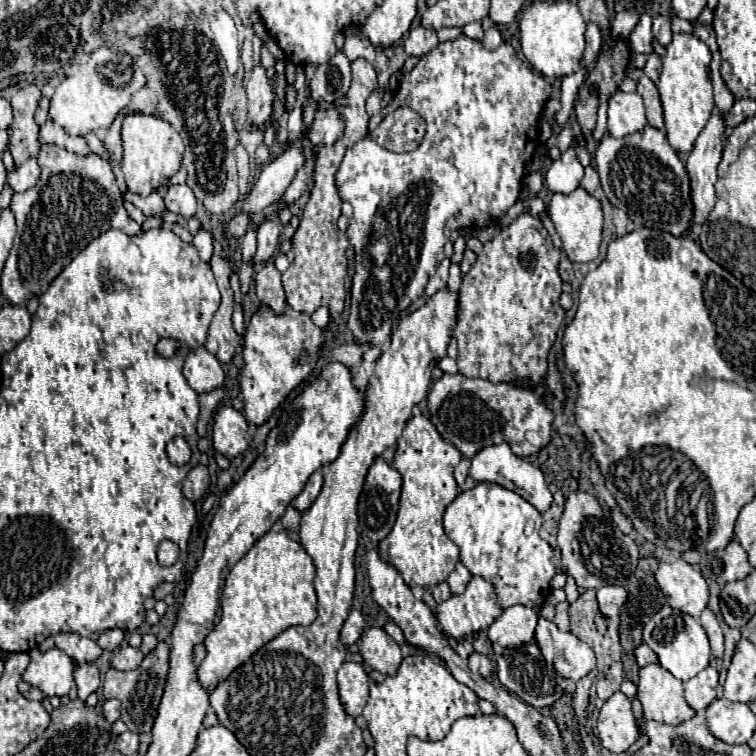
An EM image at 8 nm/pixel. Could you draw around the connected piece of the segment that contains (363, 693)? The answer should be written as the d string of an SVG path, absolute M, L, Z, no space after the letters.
M345 662L337 672L341 704L349 716L359 716L369 700L369 678L361 664Z

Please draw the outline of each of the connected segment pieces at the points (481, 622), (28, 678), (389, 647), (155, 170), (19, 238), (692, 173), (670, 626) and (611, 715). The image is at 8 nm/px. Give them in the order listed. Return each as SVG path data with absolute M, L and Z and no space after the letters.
M473 576L471 582L467 584L467 590L463 594L457 594L457 596L451 596L449 600L437 604L437 610L435 610L435 618L437 618L437 628L447 636L447 638L453 638L453 640L461 640L461 638L467 638L467 636L473 636L475 632L483 632L487 630L495 618L501 614L501 608L497 606L497 596L493 592L493 586L479 578L479 576Z
M59 648L39 652L31 650L31 662L23 672L23 680L39 688L45 696L65 696L75 686L73 660Z
M369 628L361 636L359 652L367 666L387 676L393 676L401 664L401 648L383 628Z
M131 114L123 122L123 148L125 152L121 168L127 180L127 188L139 196L149 196L151 192L165 186L165 182L179 170L185 146L169 122L153 114Z
M45 144L39 150L37 162L41 168L37 184L23 194L13 194L11 200L17 234L1 274L1 294L15 306L23 306L29 298L41 296L77 256L75 250L83 250L109 228L123 230L129 236L141 232L141 226L125 212L123 194L105 158L93 152L89 156L77 156L55 144Z
M715 108L711 120L695 140L695 146L687 158L687 174L691 180L691 202L695 208L693 224L703 224L715 206L715 180L717 164L721 162L723 152L723 118Z
M671 606L661 608L643 628L643 640L645 644L659 656L659 664L669 670L679 680L689 680L697 676L701 670L709 666L711 646L707 640L707 634L699 620L695 620L689 614L683 614Z
M615 692L607 704L603 704L597 730L601 744L615 754L625 752L639 738L639 728L631 712L631 700L623 692Z

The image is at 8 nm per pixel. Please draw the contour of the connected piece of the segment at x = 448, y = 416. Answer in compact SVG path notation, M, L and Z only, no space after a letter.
M443 374L429 390L427 410L429 418L433 416L437 432L467 458L473 458L475 452L485 446L501 442L507 442L513 454L525 458L539 452L551 440L551 410L531 390L515 388L513 384L493 384L463 374Z

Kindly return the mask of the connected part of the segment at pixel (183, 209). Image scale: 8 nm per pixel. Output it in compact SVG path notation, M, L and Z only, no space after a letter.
M187 184L169 186L163 200L165 200L165 206L169 212L179 214L183 218L191 218L197 212L197 198Z

